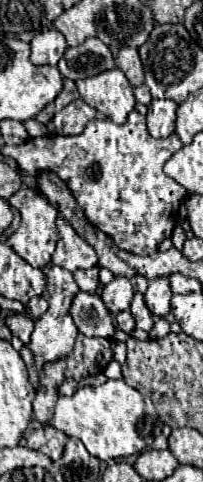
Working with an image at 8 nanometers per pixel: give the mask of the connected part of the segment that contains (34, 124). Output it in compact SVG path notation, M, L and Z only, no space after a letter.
M25 120L23 124L25 124L25 130L29 132L29 136L31 136L31 138L47 136L47 134L49 134L47 126L45 126L45 124L41 124L41 122L37 122L37 120Z

